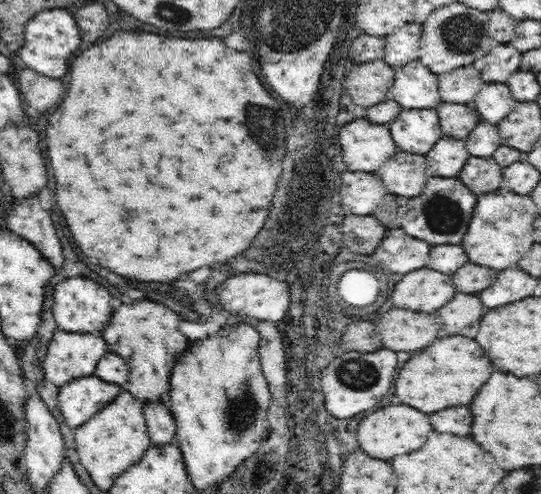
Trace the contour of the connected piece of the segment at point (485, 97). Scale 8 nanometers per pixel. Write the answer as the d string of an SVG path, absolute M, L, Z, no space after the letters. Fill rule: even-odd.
M482 83L472 105L478 110L481 121L497 124L514 109L516 100L507 83Z

